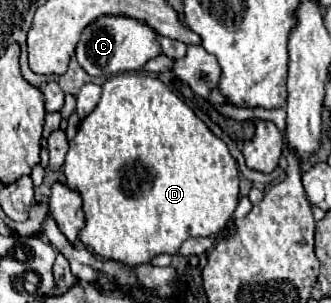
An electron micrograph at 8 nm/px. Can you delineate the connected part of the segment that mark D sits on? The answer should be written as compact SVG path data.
M117 75L103 85L101 99L99 99L97 107L93 109L91 115L87 115L83 119L75 139L69 143L69 153L67 153L65 163L63 163L63 173L65 173L65 179L67 179L67 187L77 191L83 199L85 227L81 229L79 239L87 247L91 247L95 255L99 255L103 259L119 261L127 267L139 267L141 263L149 263L149 259L159 255L159 253L175 255L177 249L181 247L181 243L189 237L215 237L221 229L225 229L225 225L233 217L233 211L235 211L237 201L239 201L239 171L237 171L237 163L231 157L227 145L219 137L215 137L207 129L207 125L177 95L173 95L159 79L153 79L153 77L147 77L147 75L145 77Z

